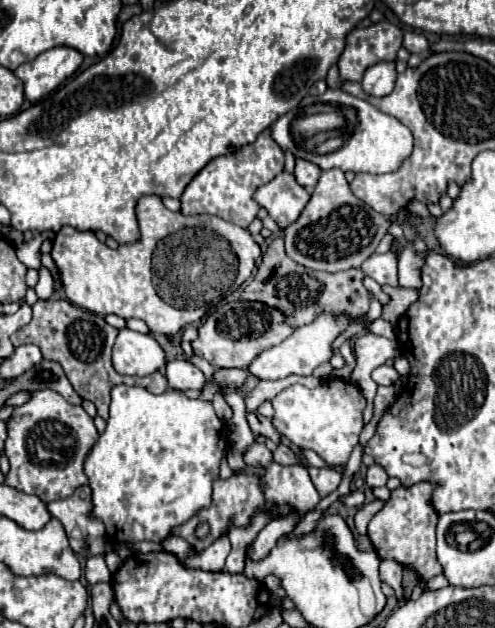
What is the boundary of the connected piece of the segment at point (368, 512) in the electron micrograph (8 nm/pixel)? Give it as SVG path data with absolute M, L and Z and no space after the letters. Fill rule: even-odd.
M375 500L375 502L371 502L371 504L365 504L365 506L357 512L357 516L355 516L355 528L357 528L359 534L367 534L367 524L369 524L369 520L371 520L383 506L385 506L383 500Z

